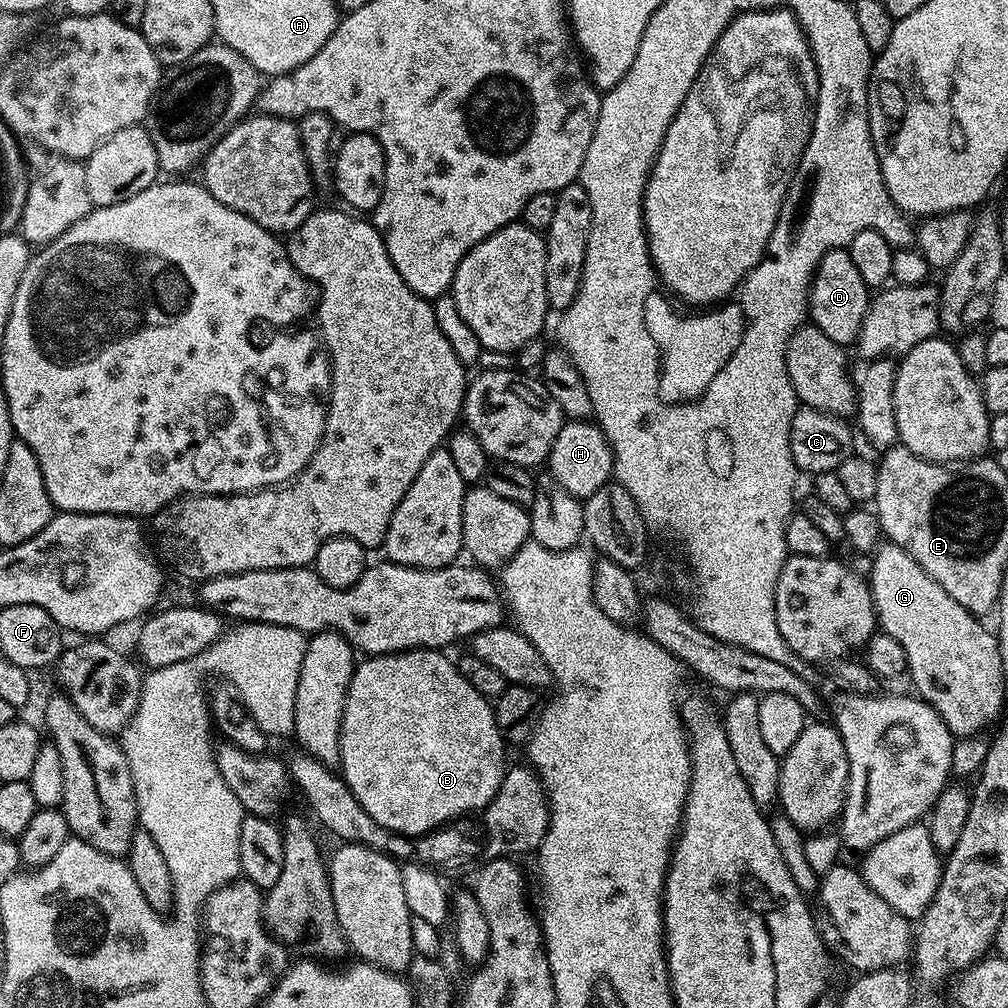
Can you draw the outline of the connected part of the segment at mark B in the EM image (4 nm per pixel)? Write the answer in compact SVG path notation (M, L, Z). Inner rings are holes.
M414 648L406 652L387 652L385 656L368 656L361 664L359 661L353 667L352 677L348 683L346 706L340 727L339 775L343 776L354 798L362 802L362 810L366 810L366 814L370 814L374 822L386 826L391 832L400 833L401 836L422 836L465 814L479 813L494 798L506 771L506 763L504 764L506 745L496 725L496 709L493 701L487 696L478 694L478 690L474 690L474 686L470 686L470 682L462 678L459 667L453 661L451 664L444 655L445 653L440 650Z

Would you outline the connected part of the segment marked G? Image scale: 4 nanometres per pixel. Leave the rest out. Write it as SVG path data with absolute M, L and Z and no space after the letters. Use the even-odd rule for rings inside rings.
M881 543L871 560L870 587L872 604L876 607L876 623L883 635L894 638L894 642L902 646L908 663L907 675L912 675L912 684L916 687L915 695L925 700L938 714L938 718L946 722L953 737L973 736L991 729L1005 711L1006 689L995 631L991 627L988 629L984 622L954 602L954 598L950 598L950 594L946 594L946 590L942 590L942 586L938 586L938 582L934 582L934 578L930 578L930 574L926 574L918 562L914 562L911 554L896 544Z

